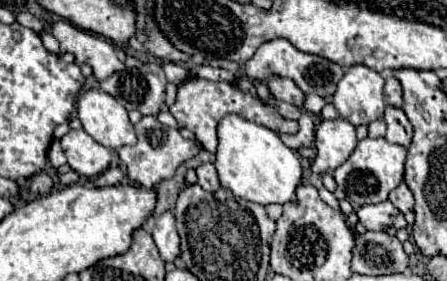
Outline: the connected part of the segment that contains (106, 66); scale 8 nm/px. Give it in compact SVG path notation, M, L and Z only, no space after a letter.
M68 20L56 22L52 26L52 34L60 42L62 52L70 52L76 56L76 62L92 66L96 80L106 80L110 74L124 70L124 64L118 60L112 44L108 44L102 36L84 32Z

